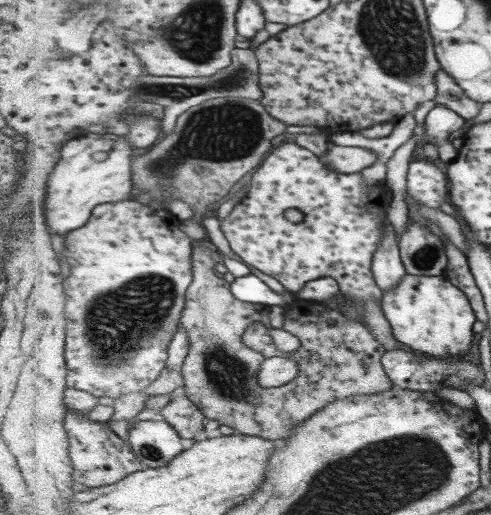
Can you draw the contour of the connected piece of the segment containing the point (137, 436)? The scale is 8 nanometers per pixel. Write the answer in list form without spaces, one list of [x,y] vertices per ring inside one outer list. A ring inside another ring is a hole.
[[[141,420],[130,425],[131,449],[146,467],[165,467],[183,454],[189,443],[167,421]]]

